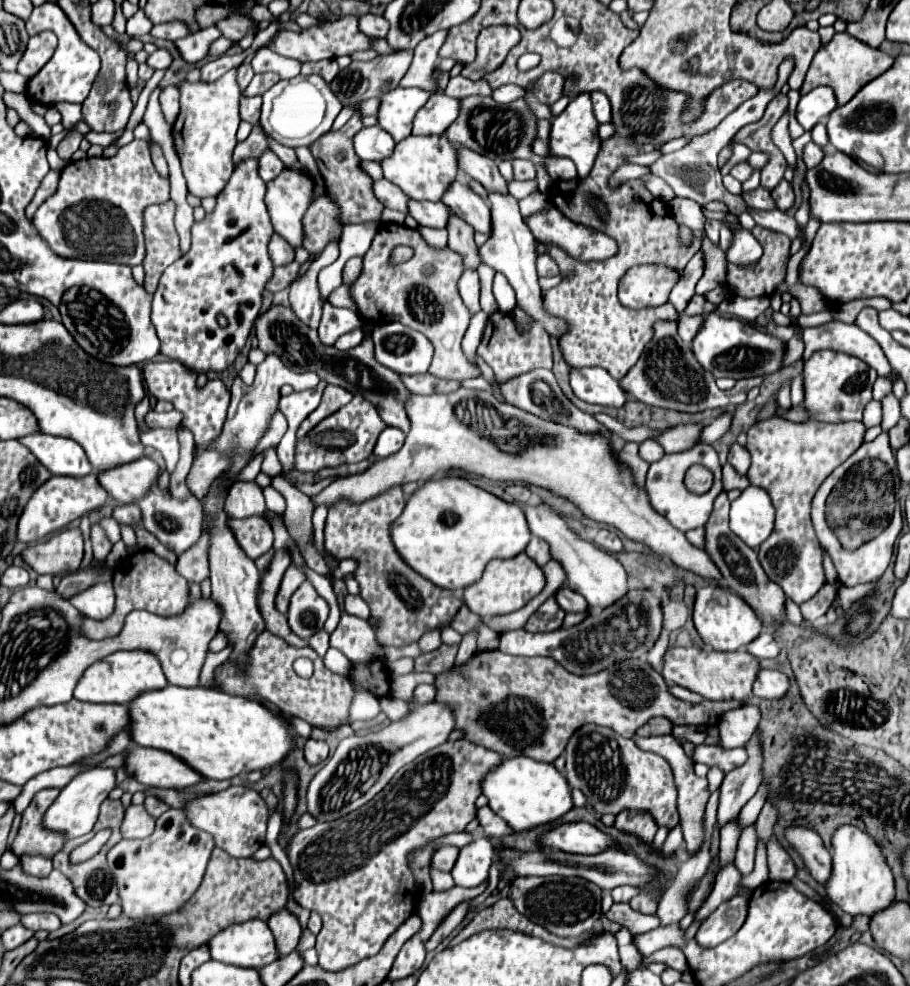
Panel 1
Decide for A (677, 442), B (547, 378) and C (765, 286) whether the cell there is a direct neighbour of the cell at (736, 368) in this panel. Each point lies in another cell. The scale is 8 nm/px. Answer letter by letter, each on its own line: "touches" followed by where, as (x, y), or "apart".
A: apart
B: apart
C: apart

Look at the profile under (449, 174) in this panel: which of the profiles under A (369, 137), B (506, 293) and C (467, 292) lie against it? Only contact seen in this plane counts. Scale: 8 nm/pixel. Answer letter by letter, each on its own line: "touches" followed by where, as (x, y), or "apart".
A: touches (389, 155)
B: apart
C: apart

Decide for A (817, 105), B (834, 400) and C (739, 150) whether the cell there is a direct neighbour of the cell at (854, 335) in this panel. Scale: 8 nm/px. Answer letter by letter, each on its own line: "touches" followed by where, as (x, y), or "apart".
A: apart
B: touches (845, 353)
C: apart

